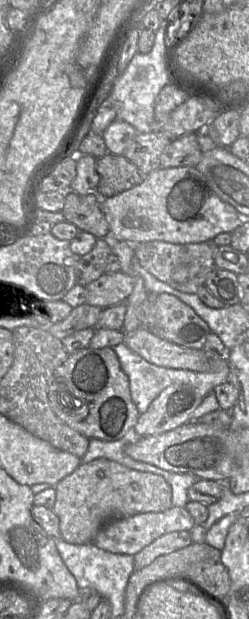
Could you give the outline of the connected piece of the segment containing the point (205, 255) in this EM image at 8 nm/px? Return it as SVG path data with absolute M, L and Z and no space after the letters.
M213 240L188 244L149 241L135 244L134 255L140 265L158 280L183 293L197 293L204 286L208 274L216 267L214 257L217 247Z

